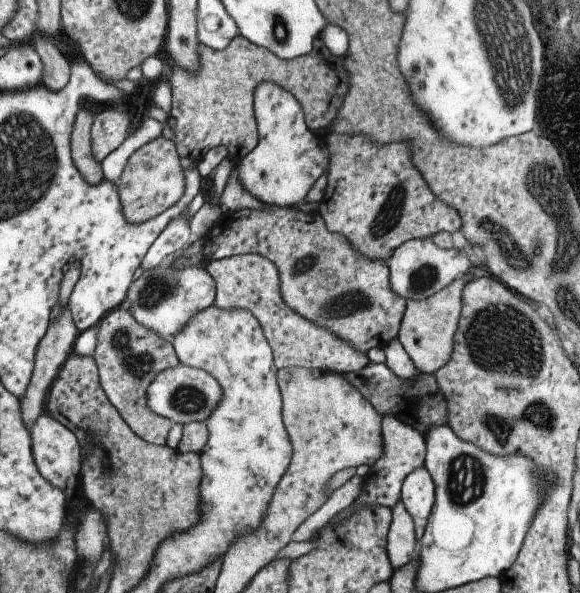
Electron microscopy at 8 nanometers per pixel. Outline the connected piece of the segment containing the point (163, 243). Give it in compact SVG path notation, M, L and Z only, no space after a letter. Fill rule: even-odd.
M201 192L195 195L195 198L189 203L188 210L175 220L172 220L165 230L153 241L149 250L144 254L142 260L143 270L153 269L164 265L163 259L171 252L179 252L187 248L194 237L195 229L192 228L192 218L196 212L208 201L208 197Z

